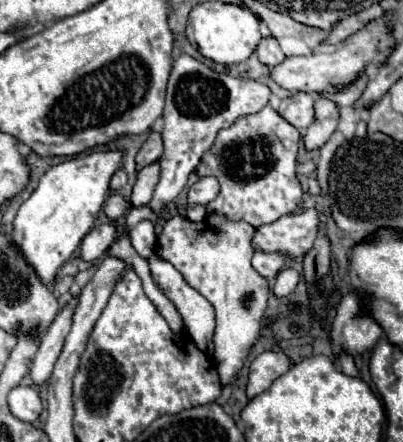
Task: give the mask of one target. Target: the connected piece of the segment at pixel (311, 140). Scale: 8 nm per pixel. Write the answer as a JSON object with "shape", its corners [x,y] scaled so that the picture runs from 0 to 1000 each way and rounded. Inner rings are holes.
{"shape":[[[806,217],[782,226],[782,271],[757,299],[757,335],[762,339],[797,335],[831,299],[836,276],[841,276],[841,240]]]}

